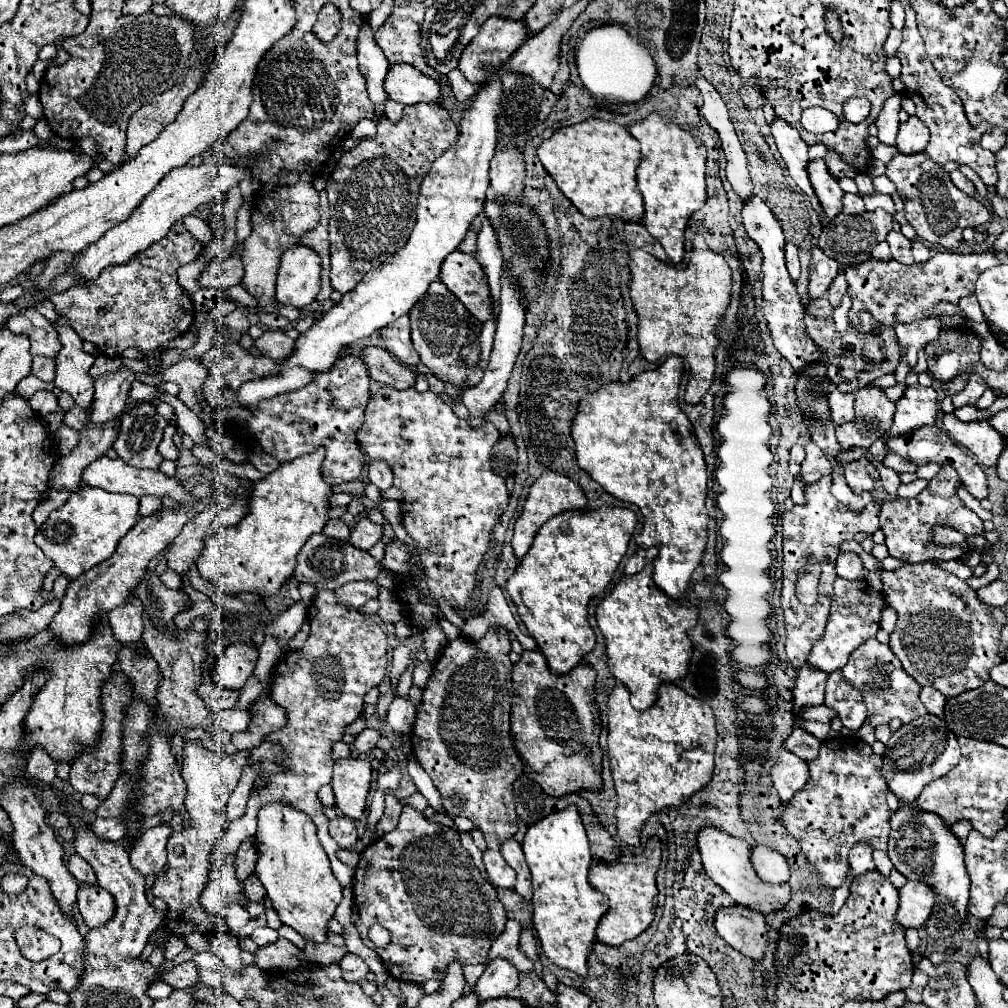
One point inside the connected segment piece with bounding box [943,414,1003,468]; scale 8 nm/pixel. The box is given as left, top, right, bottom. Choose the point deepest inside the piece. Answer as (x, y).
(979, 437)

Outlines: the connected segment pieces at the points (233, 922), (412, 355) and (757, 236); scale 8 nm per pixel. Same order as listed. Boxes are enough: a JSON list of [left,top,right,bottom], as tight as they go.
[[221,902,249,932],[379,316,419,364],[743,196,821,374]]

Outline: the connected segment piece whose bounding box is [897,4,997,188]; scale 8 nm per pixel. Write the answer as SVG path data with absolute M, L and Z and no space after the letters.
M905 4L905 26L903 26L903 42L897 50L897 56L901 60L901 76L899 80L903 82L905 90L903 94L909 96L915 102L915 116L921 118L929 130L931 130L931 140L925 146L925 152L939 164L947 164L947 162L957 162L957 164L965 164L969 168L973 168L979 178L983 180L983 184L987 188L997 184L997 170L995 170L995 154L989 150L983 150L979 146L981 136L991 128L987 122L979 124L977 128L973 128L967 118L965 118L965 110L961 100L955 96L955 90L947 84L943 84L943 80L939 78L939 72L935 72L931 60L925 54L925 46L923 46L923 38L917 30L917 22L915 22L915 10Z

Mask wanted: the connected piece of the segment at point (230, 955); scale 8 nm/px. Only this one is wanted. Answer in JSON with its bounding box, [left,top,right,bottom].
[209,934,243,972]

